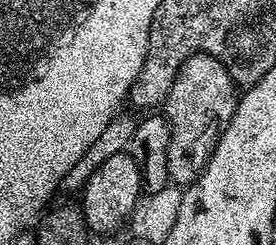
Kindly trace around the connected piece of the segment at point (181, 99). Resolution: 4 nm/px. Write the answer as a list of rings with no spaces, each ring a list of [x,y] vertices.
[[[195,55],[182,64],[164,102],[164,116],[170,125],[168,175],[173,184],[185,187],[201,175],[220,135],[232,119],[238,99],[227,62]]]

